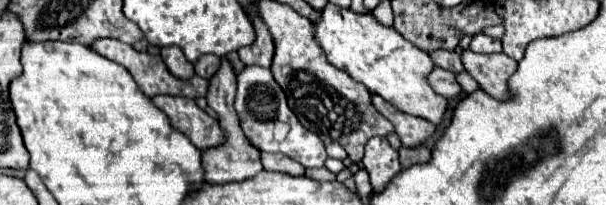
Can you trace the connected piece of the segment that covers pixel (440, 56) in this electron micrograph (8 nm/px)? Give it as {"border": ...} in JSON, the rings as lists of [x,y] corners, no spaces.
{"border":[[[434,51],[434,53],[430,53],[430,57],[432,57],[432,61],[434,61],[434,65],[436,67],[442,67],[442,69],[448,69],[448,71],[452,71],[452,73],[460,73],[460,71],[464,71],[464,67],[462,67],[462,61],[460,61],[460,55],[456,53],[456,51]]]}

